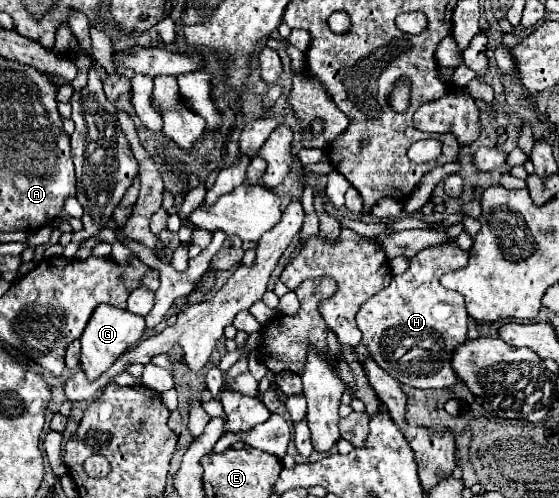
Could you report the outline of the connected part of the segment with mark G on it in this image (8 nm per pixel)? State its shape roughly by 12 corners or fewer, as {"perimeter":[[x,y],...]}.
{"perimeter":[[100,304],[80,338],[88,380],[142,338],[142,316]]}

